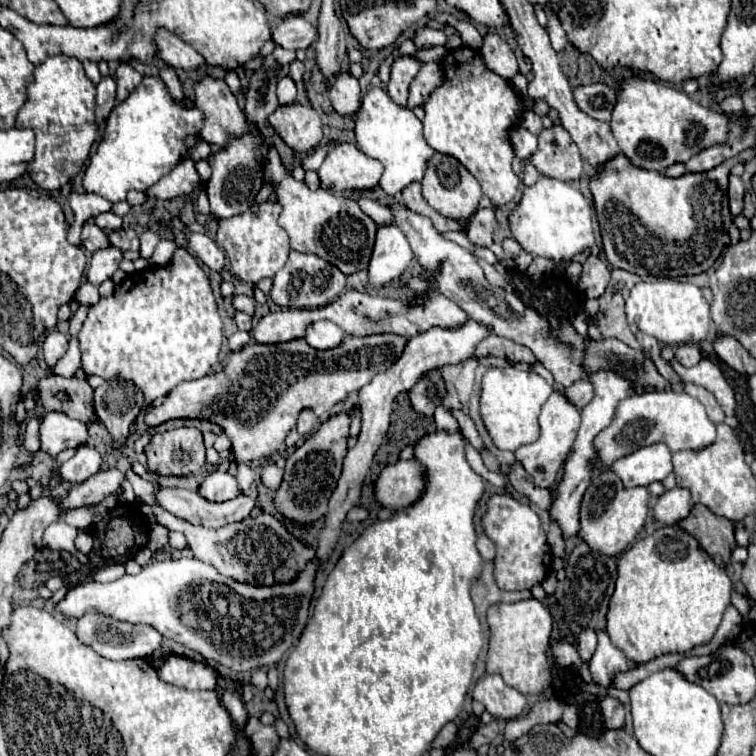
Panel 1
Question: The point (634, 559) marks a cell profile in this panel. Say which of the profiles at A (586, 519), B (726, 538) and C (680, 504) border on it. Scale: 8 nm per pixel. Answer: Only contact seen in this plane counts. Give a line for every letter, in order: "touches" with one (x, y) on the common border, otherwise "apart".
A: touches (628, 546)
B: touches (700, 546)
C: touches (667, 524)

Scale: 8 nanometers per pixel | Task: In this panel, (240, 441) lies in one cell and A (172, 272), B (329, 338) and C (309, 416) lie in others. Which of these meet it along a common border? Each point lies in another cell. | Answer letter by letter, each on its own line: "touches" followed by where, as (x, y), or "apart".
A: touches (185, 381)
B: touches (323, 349)
C: touches (305, 409)

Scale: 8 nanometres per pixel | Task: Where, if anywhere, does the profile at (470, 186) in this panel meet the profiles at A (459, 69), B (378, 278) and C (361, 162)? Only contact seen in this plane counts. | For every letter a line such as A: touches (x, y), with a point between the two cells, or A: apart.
A: touches (464, 167)
B: apart
C: apart

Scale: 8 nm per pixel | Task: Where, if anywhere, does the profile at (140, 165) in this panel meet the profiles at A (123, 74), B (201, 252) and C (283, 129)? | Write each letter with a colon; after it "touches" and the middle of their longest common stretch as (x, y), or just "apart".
A: touches (132, 90)
B: apart
C: apart

